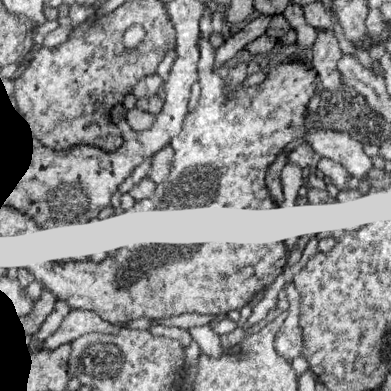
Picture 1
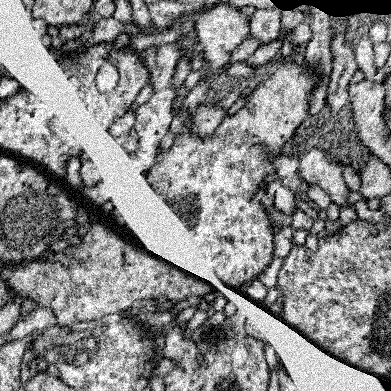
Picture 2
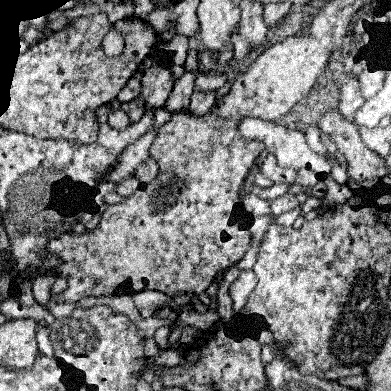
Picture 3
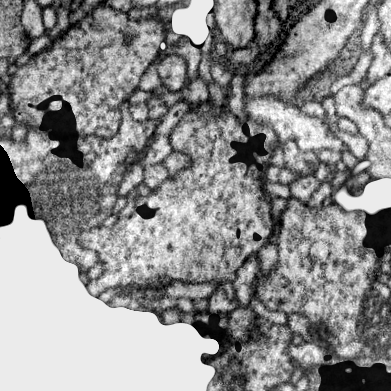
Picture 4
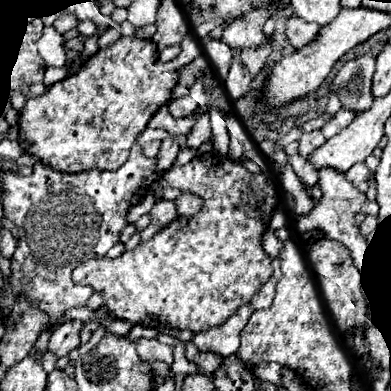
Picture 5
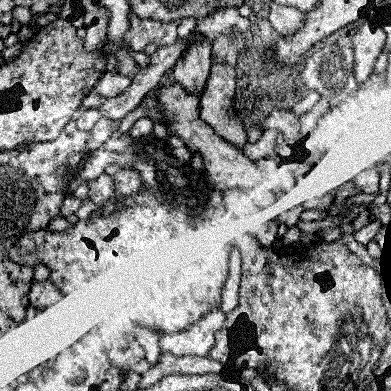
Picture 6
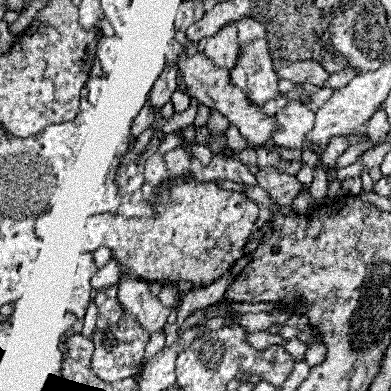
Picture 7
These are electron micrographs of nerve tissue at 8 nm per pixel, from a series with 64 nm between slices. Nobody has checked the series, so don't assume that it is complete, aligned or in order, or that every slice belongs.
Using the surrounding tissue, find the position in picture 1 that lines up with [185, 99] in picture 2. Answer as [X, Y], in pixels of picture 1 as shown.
[208, 65]

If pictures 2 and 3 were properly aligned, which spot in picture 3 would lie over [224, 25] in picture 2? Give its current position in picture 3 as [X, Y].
[216, 4]

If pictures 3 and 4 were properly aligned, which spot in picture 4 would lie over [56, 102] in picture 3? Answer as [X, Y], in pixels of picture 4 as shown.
[74, 97]

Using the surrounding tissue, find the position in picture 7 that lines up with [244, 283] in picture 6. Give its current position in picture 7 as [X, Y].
[267, 234]

